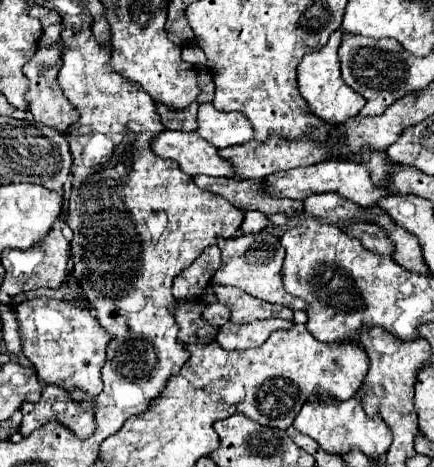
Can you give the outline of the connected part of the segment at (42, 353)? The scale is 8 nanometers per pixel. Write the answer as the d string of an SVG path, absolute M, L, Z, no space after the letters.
M40 296L18 304L16 318L20 324L24 356L34 364L38 378L44 384L56 384L64 390L76 386L90 392L92 396L102 392L100 370L106 362L110 334L98 324L90 308L70 300Z

